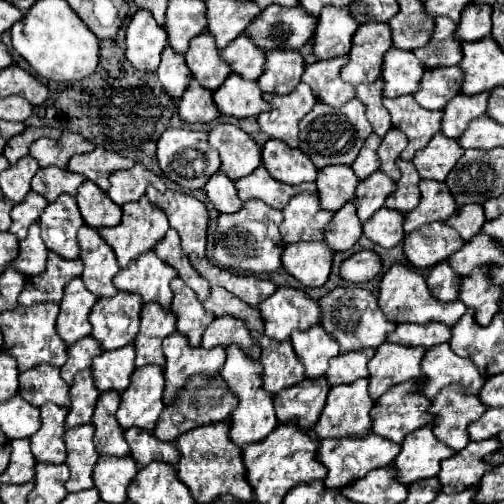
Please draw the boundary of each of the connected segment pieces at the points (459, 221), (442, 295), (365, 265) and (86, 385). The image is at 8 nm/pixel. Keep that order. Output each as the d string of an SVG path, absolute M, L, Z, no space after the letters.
M467 204L467 206L461 206L445 224L451 226L453 230L457 230L459 236L467 242L467 240L471 240L481 230L483 222L485 222L483 206Z
M439 262L431 268L429 276L427 276L427 286L431 290L431 294L437 300L455 300L457 298L457 284L459 284L459 276L449 268L449 264Z
M361 250L341 262L339 276L345 282L361 284L361 282L375 278L379 274L379 270L381 270L381 258L373 250Z
M85 368L85 372L79 372L75 376L75 382L71 386L71 408L65 418L65 430L91 422L97 396L99 392L93 388L93 376L89 368Z

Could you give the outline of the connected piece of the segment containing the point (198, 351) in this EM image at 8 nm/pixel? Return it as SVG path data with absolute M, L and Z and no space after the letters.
M173 332L163 340L163 354L167 358L163 390L165 406L171 406L175 402L177 394L193 376L215 378L221 370L221 364L225 364L223 348L189 348L189 344L185 344L185 336L179 332Z

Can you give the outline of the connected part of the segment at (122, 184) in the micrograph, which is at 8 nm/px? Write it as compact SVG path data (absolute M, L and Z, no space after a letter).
M135 164L131 170L115 172L111 176L109 198L117 206L123 206L127 202L135 202L135 200L139 200L145 194L149 184L153 184L157 190L165 192L165 182L163 182L161 176L149 172L143 164Z

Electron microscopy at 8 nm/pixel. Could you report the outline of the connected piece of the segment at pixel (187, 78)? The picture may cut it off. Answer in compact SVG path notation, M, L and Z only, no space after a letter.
M165 46L163 54L161 54L161 64L157 68L157 76L163 84L163 90L173 98L173 102L181 100L183 90L191 82L191 74L185 64L185 58L175 56L175 52L169 46Z

